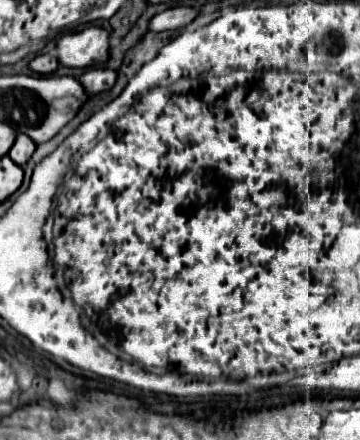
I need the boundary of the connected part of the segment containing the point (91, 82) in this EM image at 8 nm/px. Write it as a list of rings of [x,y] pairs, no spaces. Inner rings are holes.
[[[90,69],[80,75],[80,83],[86,87],[86,93],[102,93],[112,89],[118,73],[114,69]]]

